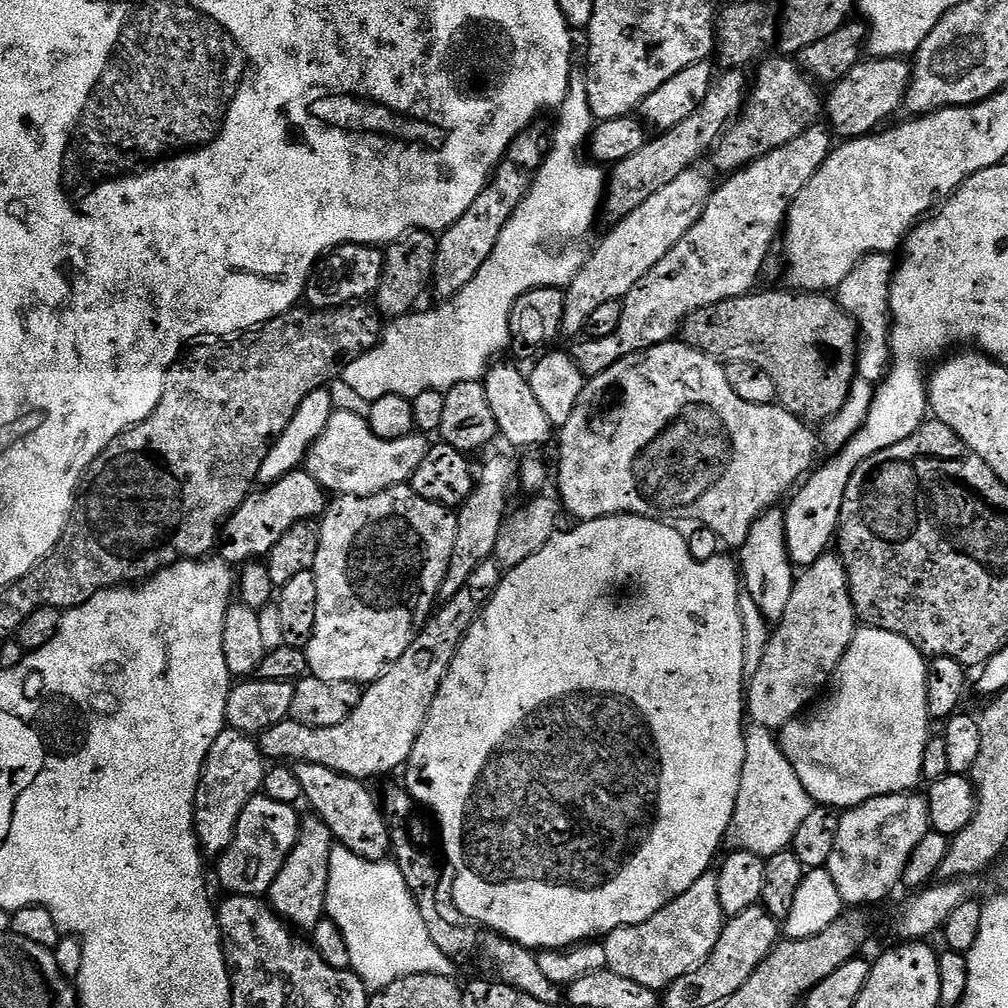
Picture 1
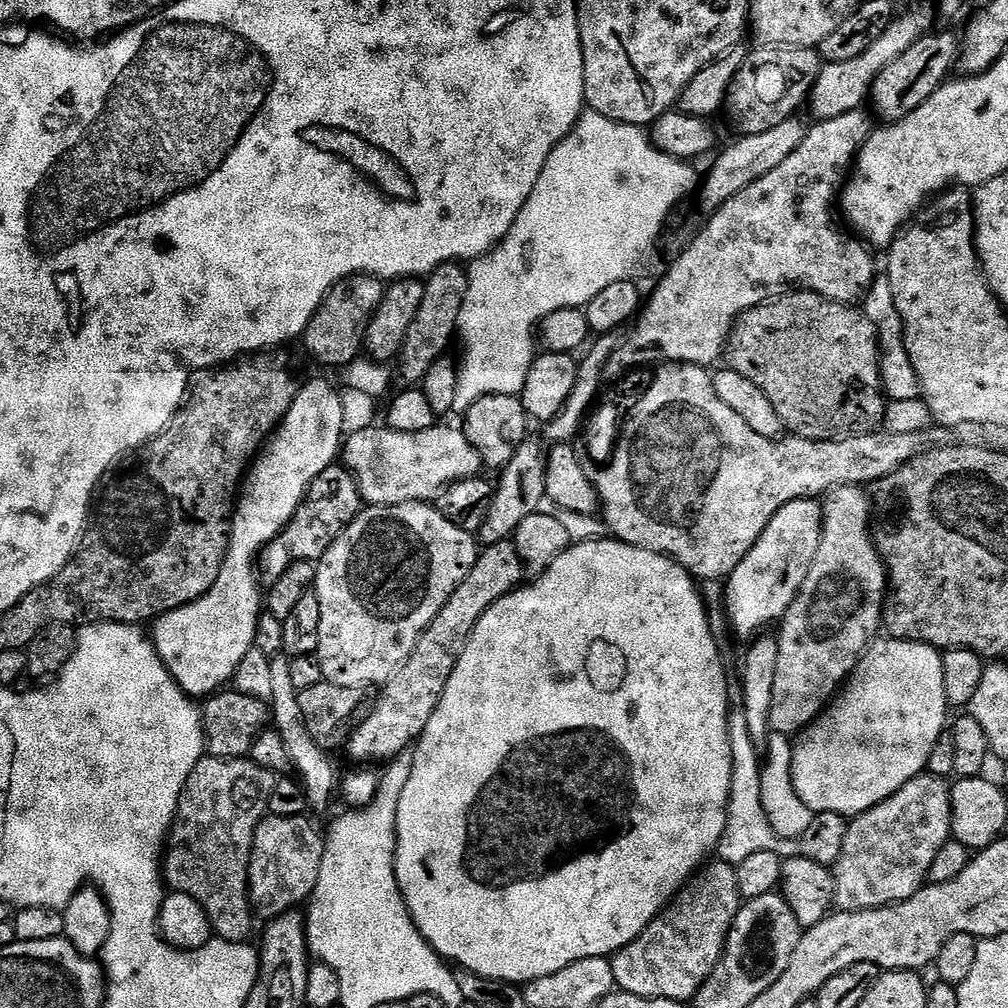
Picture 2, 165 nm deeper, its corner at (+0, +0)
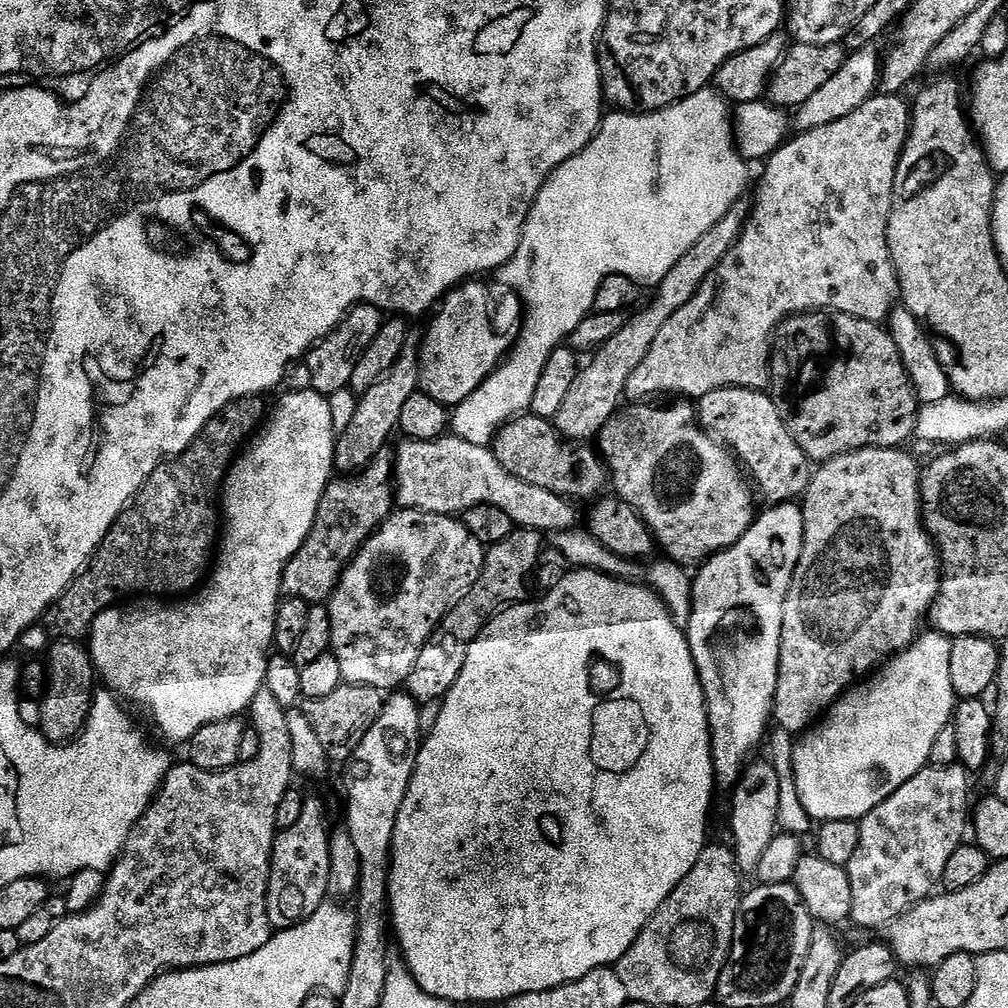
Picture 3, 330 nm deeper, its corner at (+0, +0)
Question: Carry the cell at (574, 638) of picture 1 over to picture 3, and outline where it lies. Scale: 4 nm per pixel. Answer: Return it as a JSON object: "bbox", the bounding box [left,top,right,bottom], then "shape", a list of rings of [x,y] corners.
{"bbox":[388,568,718,1006],"shape":[[[577,568],[568,573],[545,594],[541,600],[529,599],[527,602],[517,602],[499,612],[489,620],[488,625],[480,631],[478,638],[470,646],[470,654],[466,654],[466,666],[462,666],[462,674],[458,674],[458,682],[450,686],[439,705],[440,713],[432,724],[432,733],[423,737],[420,753],[416,755],[416,765],[410,778],[410,786],[406,790],[406,798],[402,802],[402,810],[398,810],[398,818],[394,826],[392,839],[392,869],[388,875],[388,906],[390,909],[390,928],[394,933],[394,940],[400,943],[403,963],[411,972],[418,986],[426,990],[439,1000],[448,1000],[453,1006],[460,1004],[492,1004],[495,1000],[506,1002],[518,994],[530,994],[538,990],[550,990],[563,984],[574,982],[595,968],[615,966],[630,950],[638,934],[654,918],[654,914],[670,898],[670,894],[694,870],[694,862],[702,854],[702,850],[709,843],[708,815],[712,812],[712,795],[718,792],[716,771],[712,761],[712,739],[708,725],[708,707],[702,690],[702,682],[698,678],[698,670],[690,652],[690,642],[685,629],[677,624],[676,619],[668,613],[668,608],[660,600],[657,592],[643,583],[631,584],[631,579],[619,576],[607,576],[604,572]]]}

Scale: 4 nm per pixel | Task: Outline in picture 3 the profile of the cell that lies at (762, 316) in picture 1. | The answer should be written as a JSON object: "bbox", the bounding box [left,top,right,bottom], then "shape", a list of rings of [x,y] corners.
{"bbox":[770,312,922,462],"shape":[[[797,312],[788,317],[788,319],[783,320],[780,324],[780,327],[776,329],[776,335],[772,341],[772,359],[770,361],[770,367],[772,370],[772,378],[770,381],[771,387],[774,389],[777,388],[780,392],[788,392],[788,397],[783,401],[779,401],[778,407],[780,409],[780,415],[783,416],[786,426],[790,430],[790,434],[794,438],[794,442],[798,442],[798,446],[802,446],[802,450],[806,455],[808,455],[809,461],[812,462],[823,462],[826,460],[832,460],[835,456],[841,456],[847,452],[853,452],[859,448],[898,448],[904,445],[907,445],[907,440],[911,441],[913,437],[917,435],[918,429],[916,427],[916,418],[922,407],[919,400],[916,399],[916,391],[914,386],[910,382],[910,374],[906,374],[906,366],[902,366],[902,354],[898,354],[898,346],[894,346],[894,338],[888,333],[887,327],[883,323],[875,324],[869,320],[863,320],[862,318],[854,318],[850,314],[842,314],[841,312]]]}

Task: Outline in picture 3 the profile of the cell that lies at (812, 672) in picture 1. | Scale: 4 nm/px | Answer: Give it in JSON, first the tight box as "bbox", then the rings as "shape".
{"bbox":[772,447,942,734],"shape":[[[903,447],[898,448],[859,448],[832,460],[823,461],[813,471],[812,480],[802,497],[804,509],[804,545],[802,558],[798,558],[798,566],[794,570],[794,578],[790,582],[790,590],[786,594],[784,613],[782,614],[782,642],[780,643],[780,665],[778,666],[778,686],[776,700],[772,704],[772,714],[776,728],[793,734],[803,734],[813,727],[827,713],[828,709],[857,682],[863,681],[877,666],[898,652],[905,652],[916,637],[921,635],[920,623],[928,620],[928,611],[936,601],[940,592],[942,569],[940,554],[932,538],[924,528],[924,517],[920,506],[920,474],[921,465],[916,465],[917,457]]]}

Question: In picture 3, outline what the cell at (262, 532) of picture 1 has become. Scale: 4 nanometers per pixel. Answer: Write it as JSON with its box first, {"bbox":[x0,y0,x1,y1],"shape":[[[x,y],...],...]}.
{"bbox":[280,448,394,606],"shape":[[[383,448],[359,474],[333,479],[318,502],[314,526],[298,554],[290,558],[280,583],[285,597],[302,598],[309,606],[324,604],[338,586],[340,576],[368,537],[394,511],[394,452]]]}

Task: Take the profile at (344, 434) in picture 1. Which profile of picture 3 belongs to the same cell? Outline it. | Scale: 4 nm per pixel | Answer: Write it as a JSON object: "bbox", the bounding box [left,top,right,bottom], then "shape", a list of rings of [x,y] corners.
{"bbox":[394,434,577,534],"shape":[[[445,434],[438,440],[410,440],[401,439],[400,449],[397,447],[394,452],[394,500],[401,509],[413,508],[419,512],[433,512],[434,514],[442,514],[443,516],[456,516],[470,511],[471,508],[482,506],[496,506],[498,510],[503,510],[505,514],[510,514],[513,525],[521,528],[535,528],[541,534],[551,534],[554,532],[566,532],[577,527],[576,512],[573,501],[559,496],[557,492],[550,490],[542,490],[542,486],[530,486],[526,482],[522,482],[518,478],[514,478],[514,474],[510,474],[500,465],[498,458],[493,454],[491,447],[483,448],[482,446],[474,446],[474,442],[466,442],[462,438],[451,434]]]}

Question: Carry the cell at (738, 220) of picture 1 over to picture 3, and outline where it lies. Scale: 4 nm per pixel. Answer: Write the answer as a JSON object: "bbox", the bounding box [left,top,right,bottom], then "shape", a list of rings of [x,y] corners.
{"bbox":[625,94,912,402],"shape":[[[877,94],[854,114],[846,114],[846,118],[838,118],[838,122],[830,122],[830,126],[818,126],[818,130],[801,132],[793,135],[784,141],[784,144],[769,156],[763,165],[764,177],[760,180],[760,185],[756,188],[752,213],[748,216],[746,226],[738,238],[736,245],[722,258],[722,262],[698,286],[698,294],[678,310],[678,314],[673,314],[666,321],[666,326],[662,326],[662,331],[658,333],[658,338],[654,338],[654,346],[650,346],[650,354],[638,362],[634,374],[630,374],[630,379],[626,381],[625,397],[632,402],[648,402],[652,396],[668,396],[664,398],[699,398],[710,394],[710,390],[722,390],[723,388],[755,388],[764,390],[769,387],[772,370],[770,361],[772,359],[772,341],[776,335],[776,329],[780,327],[783,320],[797,312],[841,312],[850,314],[854,318],[869,320],[875,324],[887,321],[888,315],[893,308],[897,307],[900,294],[900,283],[894,270],[894,262],[890,258],[888,249],[888,223],[890,222],[890,210],[892,209],[892,197],[898,191],[896,182],[896,171],[900,155],[904,149],[904,144],[908,140],[908,130],[912,126],[912,114],[909,101],[904,101],[903,95],[885,96]]]}

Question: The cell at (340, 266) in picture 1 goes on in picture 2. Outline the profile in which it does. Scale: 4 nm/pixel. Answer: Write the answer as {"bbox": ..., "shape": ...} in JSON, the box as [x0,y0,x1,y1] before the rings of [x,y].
{"bbox":[302,276,385,370],"shape":[[[347,276],[335,284],[304,331],[302,344],[308,347],[309,354],[318,363],[336,370],[343,369],[344,365],[357,359],[364,346],[364,331],[378,306],[382,306],[385,291],[385,281],[378,276]]]}

